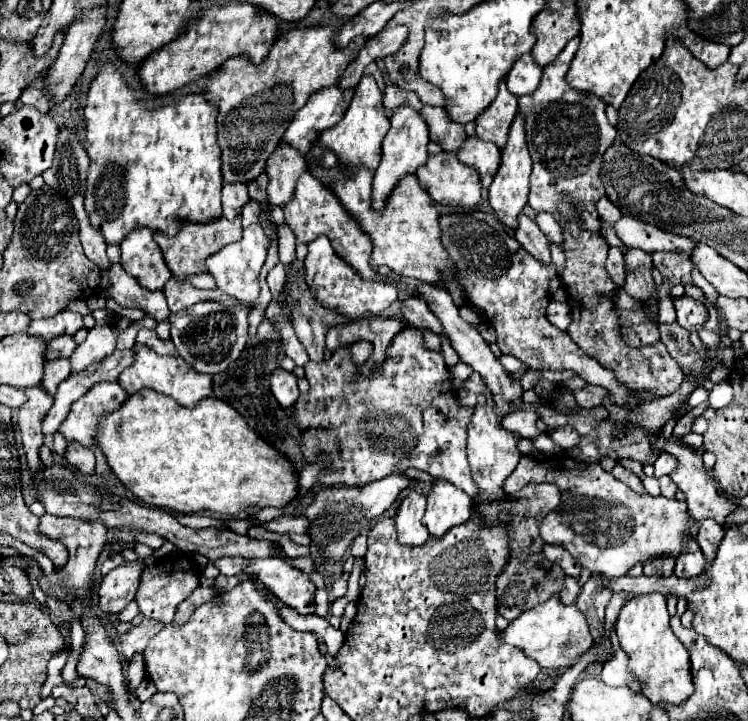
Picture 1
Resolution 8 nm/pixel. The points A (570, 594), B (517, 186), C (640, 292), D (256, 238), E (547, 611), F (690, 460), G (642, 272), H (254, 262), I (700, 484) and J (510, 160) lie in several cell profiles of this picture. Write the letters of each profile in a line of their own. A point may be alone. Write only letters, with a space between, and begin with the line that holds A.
A
B J
C G
D H
E
F I

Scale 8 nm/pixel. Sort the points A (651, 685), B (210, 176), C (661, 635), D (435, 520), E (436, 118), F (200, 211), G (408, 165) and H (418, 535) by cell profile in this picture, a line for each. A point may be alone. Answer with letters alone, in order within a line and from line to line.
A C
B F
D
E
G
H

